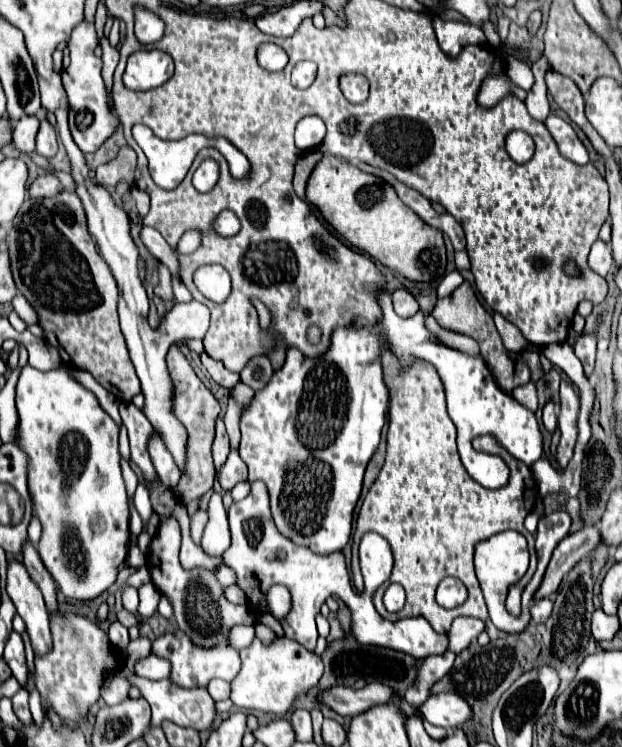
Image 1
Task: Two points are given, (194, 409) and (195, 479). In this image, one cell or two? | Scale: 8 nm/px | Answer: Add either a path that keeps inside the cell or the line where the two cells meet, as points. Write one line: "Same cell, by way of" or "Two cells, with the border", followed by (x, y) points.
Same cell, by way of (197, 444)

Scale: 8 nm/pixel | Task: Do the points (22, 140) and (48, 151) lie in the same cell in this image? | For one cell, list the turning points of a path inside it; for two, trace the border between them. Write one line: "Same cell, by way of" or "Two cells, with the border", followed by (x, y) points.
Two cells, with the border (35, 152), (36, 138), (41, 124), (39, 114)

